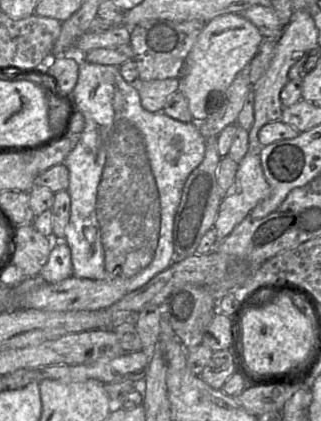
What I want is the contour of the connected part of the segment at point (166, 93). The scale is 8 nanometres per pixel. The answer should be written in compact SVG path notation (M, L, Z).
M179 78L164 80L153 80L136 83L142 107L151 112L157 113L164 109L169 97L179 91Z

